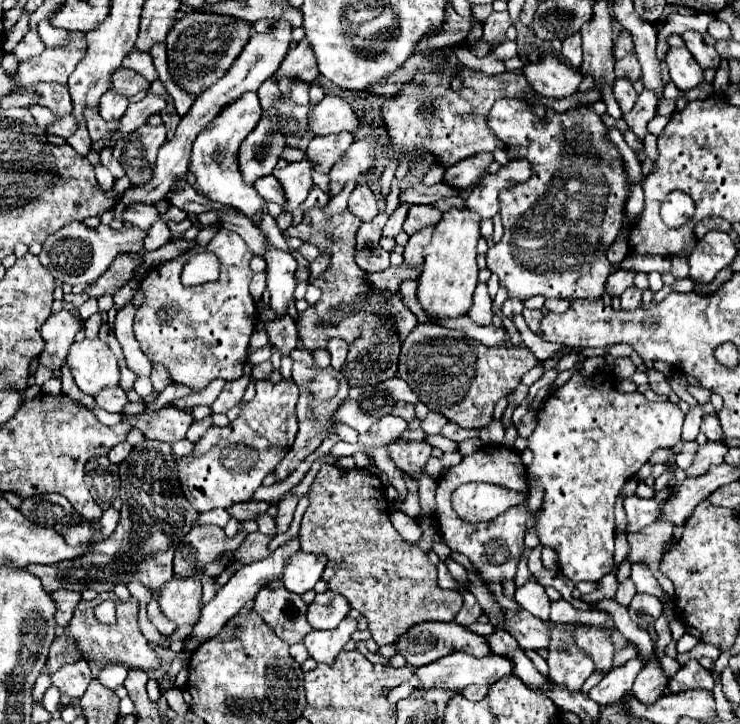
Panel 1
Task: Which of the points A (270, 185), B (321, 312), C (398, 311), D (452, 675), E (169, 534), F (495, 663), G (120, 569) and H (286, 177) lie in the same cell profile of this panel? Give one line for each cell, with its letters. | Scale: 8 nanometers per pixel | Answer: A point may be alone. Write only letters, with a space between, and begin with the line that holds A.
A
B C
D F
E G
H

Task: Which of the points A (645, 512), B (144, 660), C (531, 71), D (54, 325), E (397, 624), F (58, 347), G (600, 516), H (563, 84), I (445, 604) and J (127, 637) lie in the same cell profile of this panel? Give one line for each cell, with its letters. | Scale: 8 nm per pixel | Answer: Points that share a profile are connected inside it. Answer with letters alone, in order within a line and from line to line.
A
B J
C H
D F
E I
G

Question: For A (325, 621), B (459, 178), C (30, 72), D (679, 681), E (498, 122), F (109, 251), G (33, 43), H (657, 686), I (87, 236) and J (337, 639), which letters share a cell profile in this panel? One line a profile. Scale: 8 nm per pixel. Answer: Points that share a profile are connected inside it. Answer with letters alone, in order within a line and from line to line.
A
B
C
D
E
F I
G
H
J

